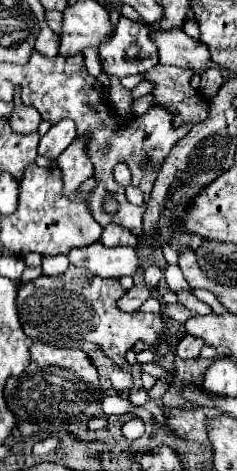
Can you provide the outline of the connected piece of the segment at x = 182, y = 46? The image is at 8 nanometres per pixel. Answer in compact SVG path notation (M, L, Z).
M181 29L157 33L153 39L159 49L159 61L163 65L175 65L191 71L205 71L213 67L207 45L185 35Z

